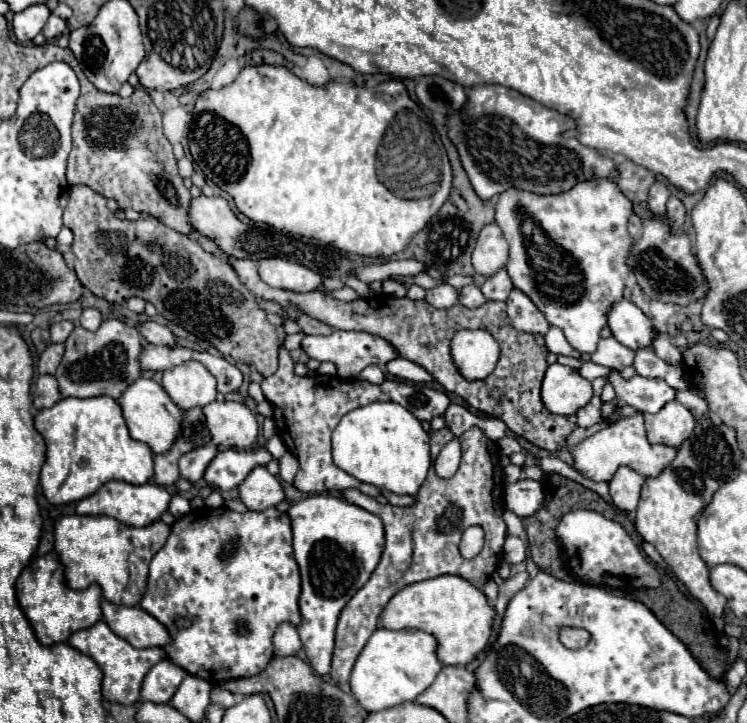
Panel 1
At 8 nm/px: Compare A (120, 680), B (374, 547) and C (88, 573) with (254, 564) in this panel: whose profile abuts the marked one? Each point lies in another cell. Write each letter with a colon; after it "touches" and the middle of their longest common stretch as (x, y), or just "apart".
A: touches (165, 652)
B: touches (301, 587)
C: touches (149, 564)

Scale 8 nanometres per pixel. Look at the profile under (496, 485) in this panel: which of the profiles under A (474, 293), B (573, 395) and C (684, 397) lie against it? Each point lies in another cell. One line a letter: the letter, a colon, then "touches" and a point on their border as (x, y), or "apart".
A: apart
B: apart
C: apart

